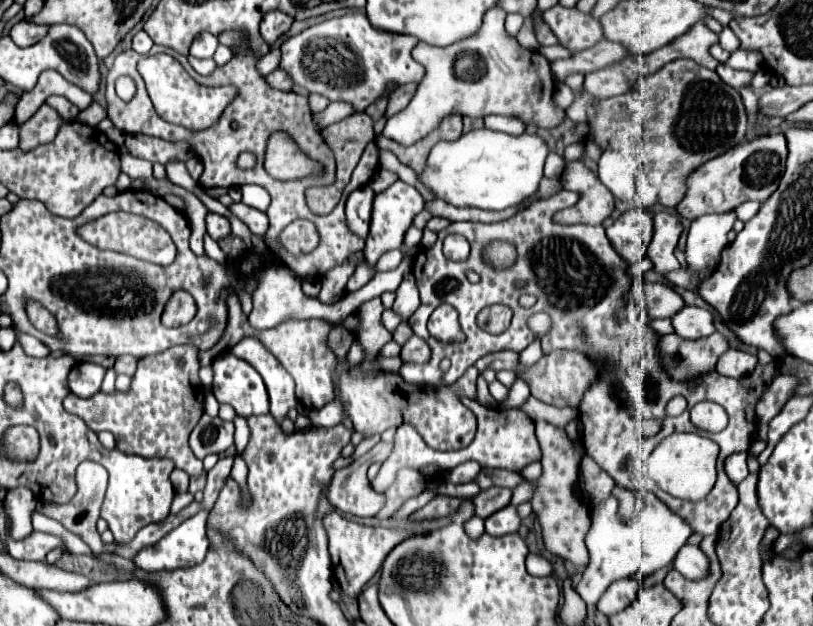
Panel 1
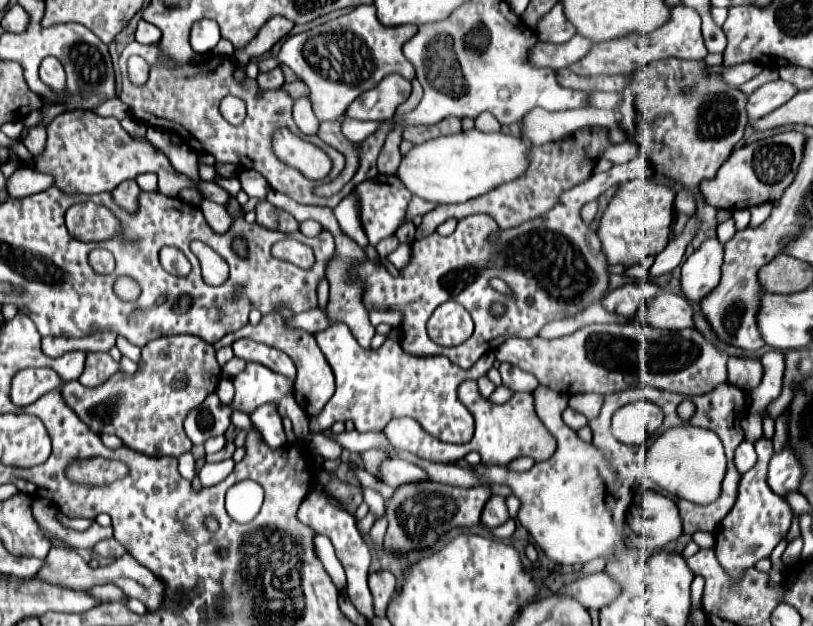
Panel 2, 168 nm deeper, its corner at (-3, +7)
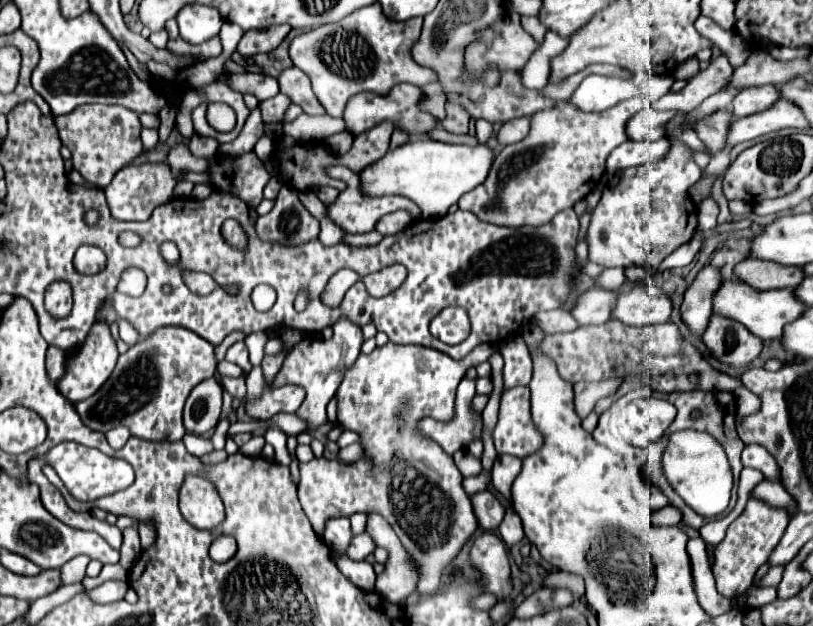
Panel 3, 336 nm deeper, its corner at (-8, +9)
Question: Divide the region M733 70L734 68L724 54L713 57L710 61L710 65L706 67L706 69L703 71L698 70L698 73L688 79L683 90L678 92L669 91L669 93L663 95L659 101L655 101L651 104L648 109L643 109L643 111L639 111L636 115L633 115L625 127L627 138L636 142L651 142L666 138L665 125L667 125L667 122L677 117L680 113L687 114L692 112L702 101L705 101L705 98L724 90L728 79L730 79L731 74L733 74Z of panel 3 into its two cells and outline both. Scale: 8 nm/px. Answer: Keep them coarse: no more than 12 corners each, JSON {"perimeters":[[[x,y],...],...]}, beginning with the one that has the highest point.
{"perimeters":[[[715,56],[688,79],[651,104],[656,111],[690,113],[724,90],[733,70],[727,56]],[[650,107],[631,117],[625,127],[636,142],[666,138],[667,122],[677,110]]]}

